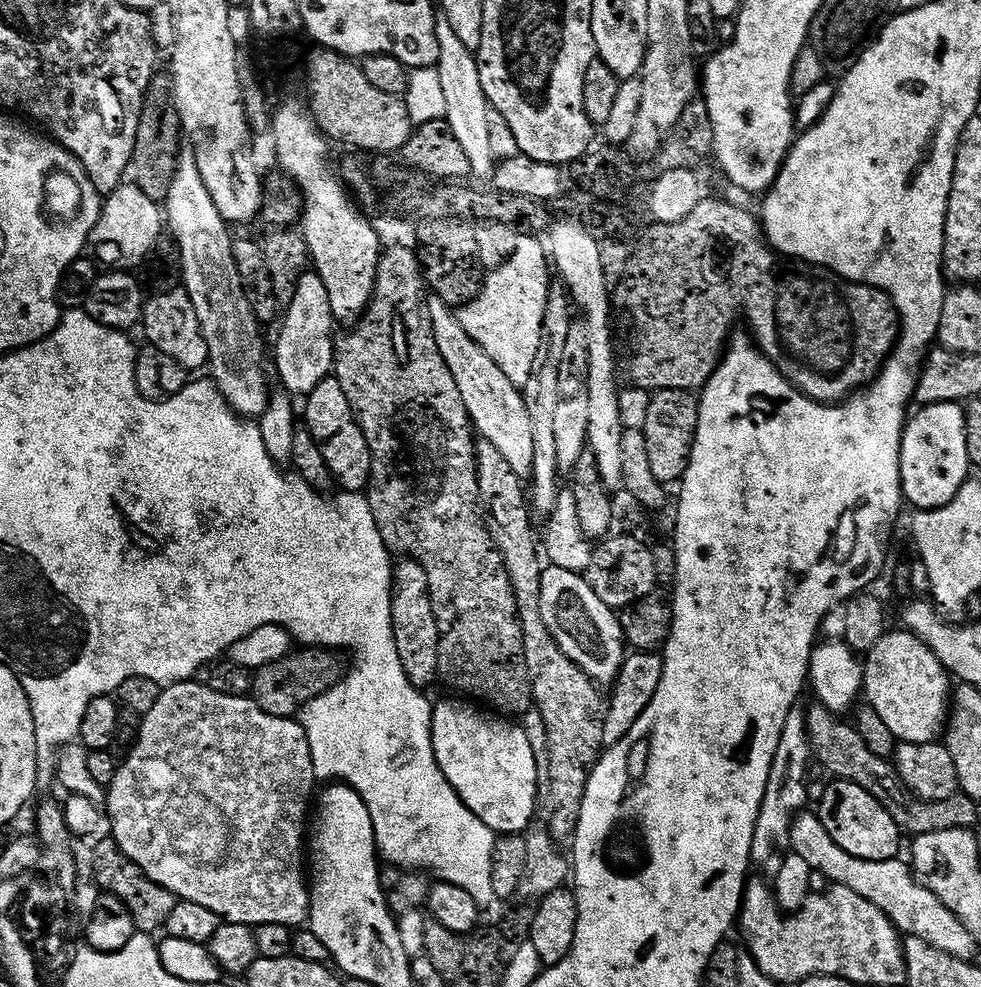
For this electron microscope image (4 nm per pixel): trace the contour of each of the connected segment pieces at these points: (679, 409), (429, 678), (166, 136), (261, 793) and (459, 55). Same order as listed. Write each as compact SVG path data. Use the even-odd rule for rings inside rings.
M663 388L651 399L642 423L642 431L646 434L646 454L650 454L650 470L654 470L654 478L658 478L660 484L672 486L672 483L683 481L684 472L688 469L698 430L700 401L693 393L669 388Z
M404 558L393 567L392 625L398 646L398 658L402 658L402 670L406 670L406 678L410 678L414 687L428 690L432 683L437 683L440 675L438 670L438 642L440 639L426 570L422 570L422 566L416 560Z
M168 74L152 77L144 95L142 114L138 122L138 134L134 138L134 154L128 163L127 183L138 186L146 198L157 202L167 201L168 191L176 177L176 169L182 159L180 153L182 129L176 113L176 103L172 101L172 78Z
M199 682L169 684L163 689L163 691L161 691L158 702L154 702L154 710L150 710L141 719L139 729L136 733L135 743L127 749L127 752L128 757L126 757L125 760L121 759L119 761L116 773L114 774L114 782L108 789L106 789L106 816L110 821L110 828L112 824L112 832L110 832L111 839L115 840L116 845L122 850L122 854L126 854L126 858L130 858L132 862L137 864L138 867L144 871L146 878L150 878L154 882L158 882L158 886L162 886L166 890L170 890L180 900L198 902L198 906L206 906L206 910L214 910L214 914L220 917L221 921L230 924L250 924L255 926L258 924L265 924L266 922L278 922L279 924L287 924L289 926L300 926L307 921L308 905L310 903L310 884L306 879L306 876L304 880L304 868L306 872L306 821L310 816L310 805L313 803L314 793L318 788L318 781L316 778L316 771L314 770L312 755L310 754L310 742L306 738L306 730L304 729L303 724L287 716L265 714L265 712L256 705L256 701L248 696L227 696L226 694L214 694L214 690L210 690L206 686L202 686Z
M440 18L436 21L438 34L438 58L434 65L442 82L442 94L446 94L446 119L454 130L466 158L470 158L472 176L491 177L494 172L494 158L490 154L490 105L482 90L482 78L478 74L476 53L460 41L450 22Z

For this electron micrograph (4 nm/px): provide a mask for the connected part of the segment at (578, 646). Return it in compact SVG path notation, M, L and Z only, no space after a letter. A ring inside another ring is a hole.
M545 567L540 574L540 613L554 642L597 685L611 686L624 665L626 641L619 615L588 585L581 573Z

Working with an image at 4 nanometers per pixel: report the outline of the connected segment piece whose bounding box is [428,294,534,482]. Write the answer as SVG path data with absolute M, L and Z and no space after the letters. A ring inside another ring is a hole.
M435 294L429 295L428 313L438 352L445 359L461 391L462 402L466 405L473 429L481 439L501 451L502 458L513 467L514 474L520 480L529 481L534 464L534 430L531 429L523 393L508 380L482 347L470 338L470 334L460 324L457 313L444 299Z

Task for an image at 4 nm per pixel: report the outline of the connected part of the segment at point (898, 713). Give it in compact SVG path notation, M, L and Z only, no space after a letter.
M889 630L884 637L866 653L864 665L864 690L866 702L874 710L886 726L896 735L897 741L906 744L935 744L941 739L950 715L950 674L938 662L938 658L924 645L914 633L907 630Z

